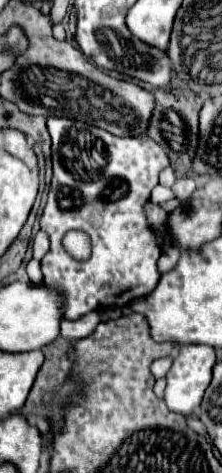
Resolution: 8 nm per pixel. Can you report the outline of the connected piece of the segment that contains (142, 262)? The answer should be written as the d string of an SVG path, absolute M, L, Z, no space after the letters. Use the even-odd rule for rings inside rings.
M49 117L47 129L51 135L51 161L53 161L53 179L47 195L47 205L41 217L41 229L51 237L51 249L41 259L43 283L55 289L61 289L67 297L65 303L65 319L75 321L91 311L103 307L125 307L131 299L139 299L155 289L159 281L157 259L161 255L161 247L157 245L155 233L147 223L145 203L149 201L151 189L157 185L159 171L169 165L169 157L161 145L157 145L151 137L115 137L99 127L71 121L63 117ZM77 229L85 231L91 237L93 253L87 261L75 261L63 247L63 237L67 231Z

